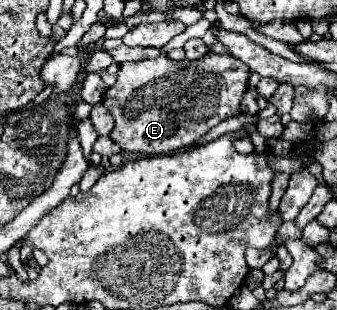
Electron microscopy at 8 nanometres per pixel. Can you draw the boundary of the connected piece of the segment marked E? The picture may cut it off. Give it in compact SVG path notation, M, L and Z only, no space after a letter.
M208 53L196 61L172 61L170 57L154 57L138 63L122 63L118 81L104 93L104 107L112 113L116 125L110 137L126 151L140 155L168 155L190 147L198 137L208 133L220 121L242 113L242 97L248 89L250 69L228 53Z

